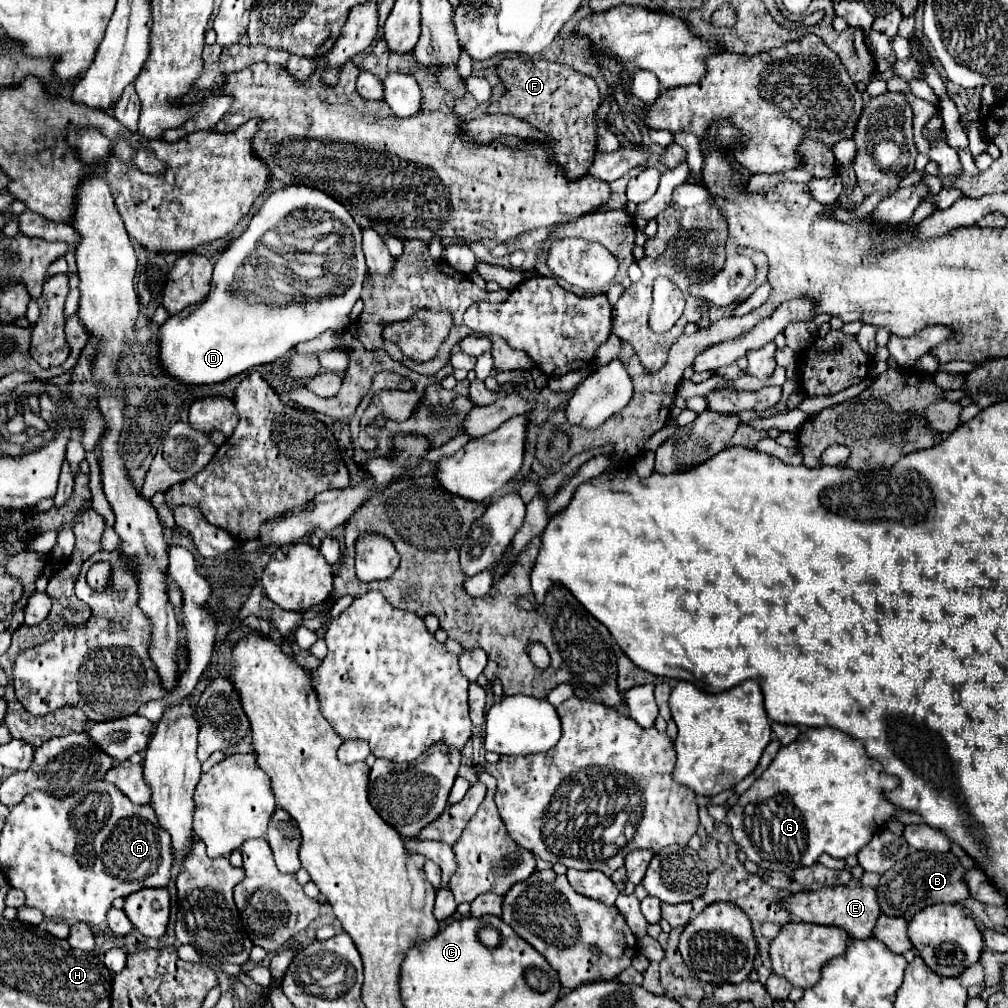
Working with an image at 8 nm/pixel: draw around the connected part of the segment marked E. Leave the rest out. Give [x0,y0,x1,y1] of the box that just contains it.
[784,886,880,938]

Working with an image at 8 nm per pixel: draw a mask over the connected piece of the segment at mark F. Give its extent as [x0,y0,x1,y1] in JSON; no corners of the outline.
[488,58,602,180]

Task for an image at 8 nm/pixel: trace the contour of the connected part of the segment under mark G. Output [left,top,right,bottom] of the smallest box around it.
[728,726,898,874]

